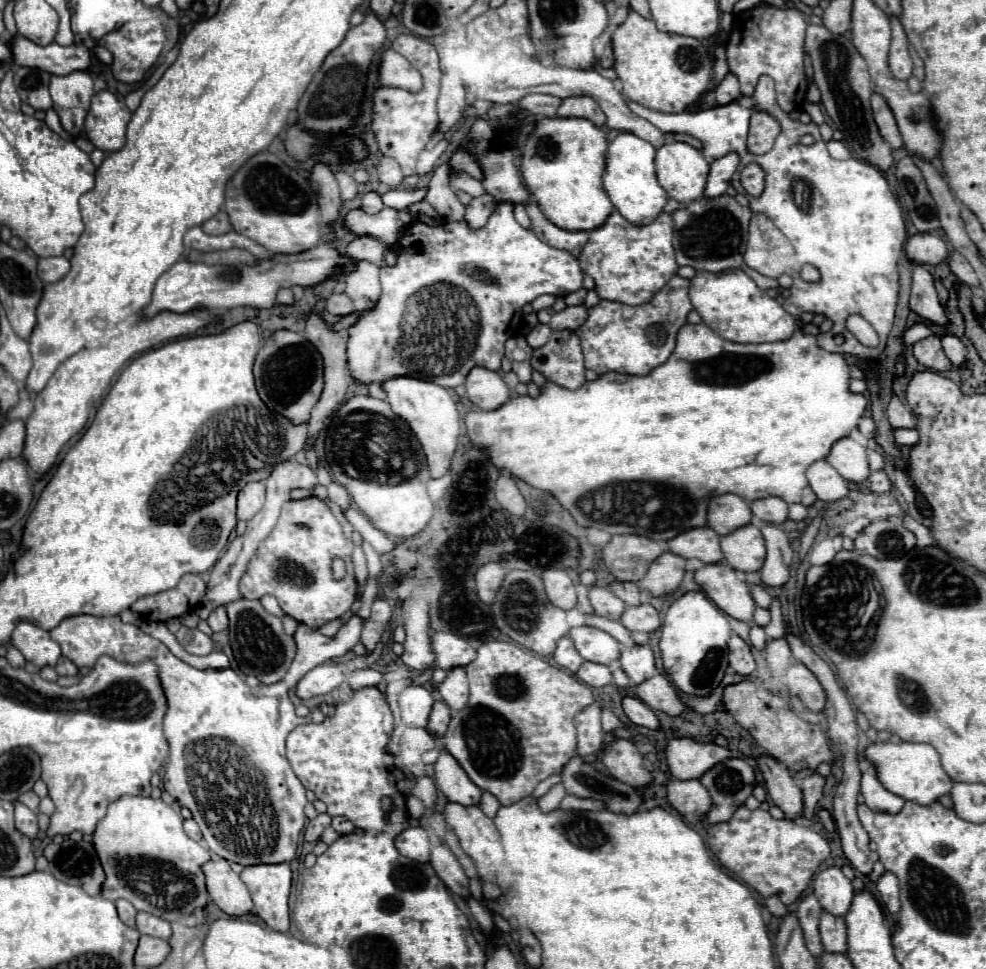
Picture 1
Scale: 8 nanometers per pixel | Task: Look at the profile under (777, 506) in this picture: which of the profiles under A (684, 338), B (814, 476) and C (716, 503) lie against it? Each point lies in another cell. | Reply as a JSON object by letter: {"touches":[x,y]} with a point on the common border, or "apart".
{"A":{"touches":[769,496]},"B":"apart","C":{"touches":[751,510]}}

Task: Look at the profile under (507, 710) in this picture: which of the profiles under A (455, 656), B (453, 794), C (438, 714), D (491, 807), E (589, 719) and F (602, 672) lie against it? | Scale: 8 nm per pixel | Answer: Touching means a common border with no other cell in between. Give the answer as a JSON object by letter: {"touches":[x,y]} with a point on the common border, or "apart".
{"A":{"touches":[473,660]},"B":{"touches":[462,768]},"C":{"touches":[447,726]},"D":{"touches":[494,796]},"E":{"touches":[575,726]},"F":{"touches":[583,681]}}

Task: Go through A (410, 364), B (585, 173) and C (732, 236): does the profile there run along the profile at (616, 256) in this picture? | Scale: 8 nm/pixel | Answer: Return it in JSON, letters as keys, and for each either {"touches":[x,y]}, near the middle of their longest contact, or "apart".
{"A":{"touches":[580,265]},"B":{"touches":[604,222]},"C":{"touches":[672,241]}}

